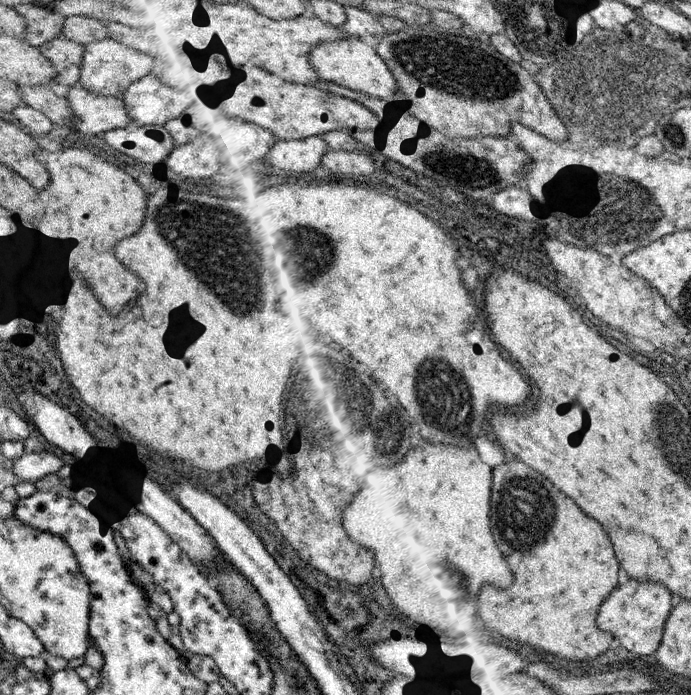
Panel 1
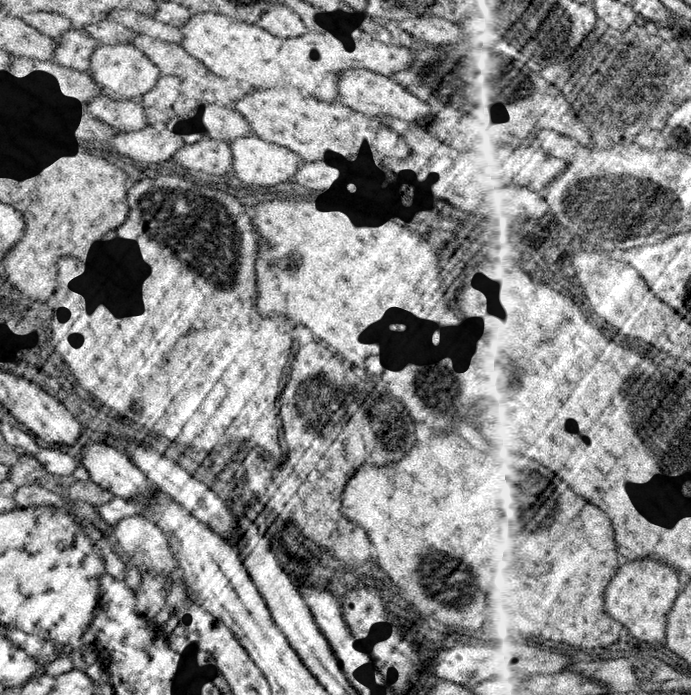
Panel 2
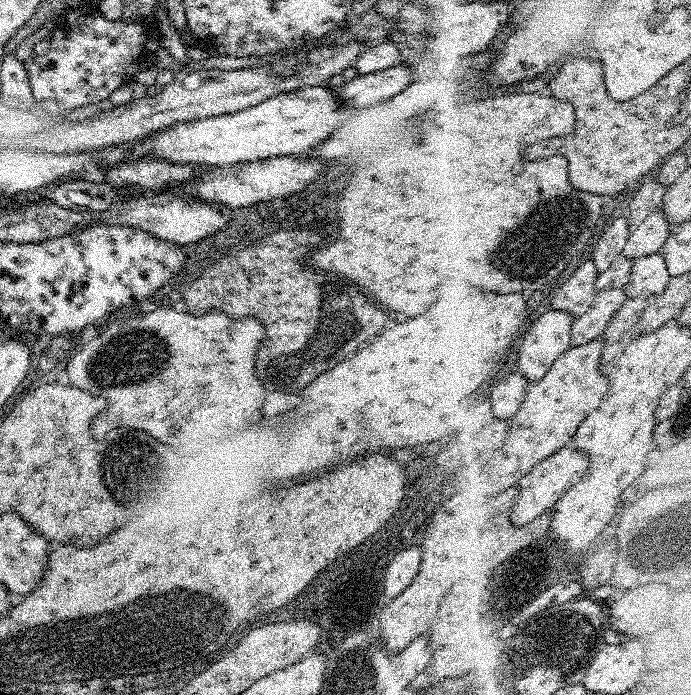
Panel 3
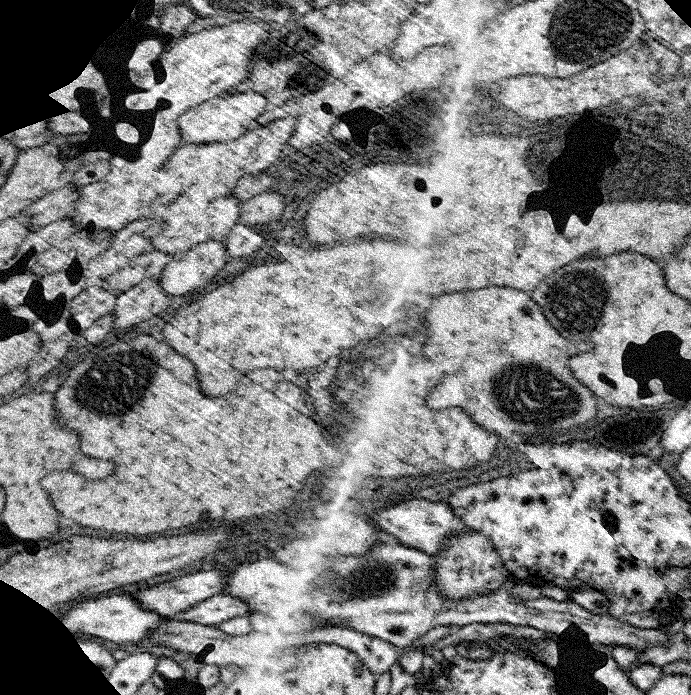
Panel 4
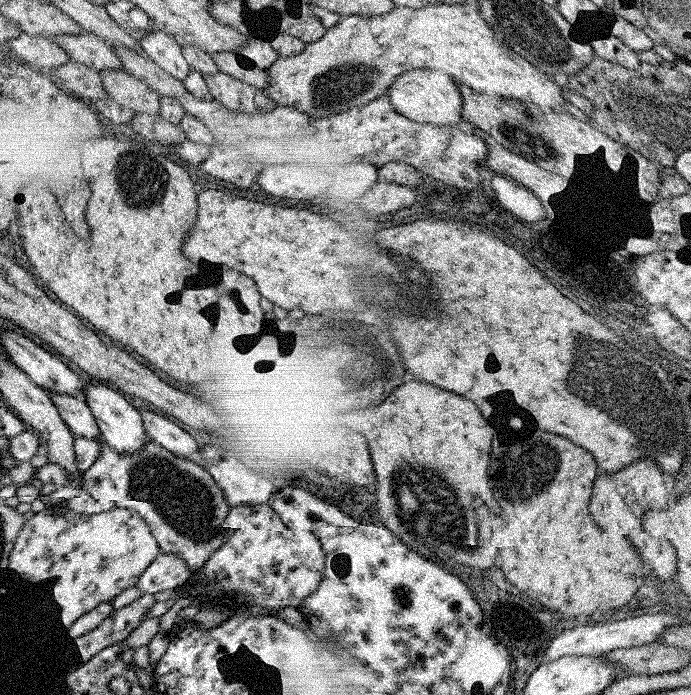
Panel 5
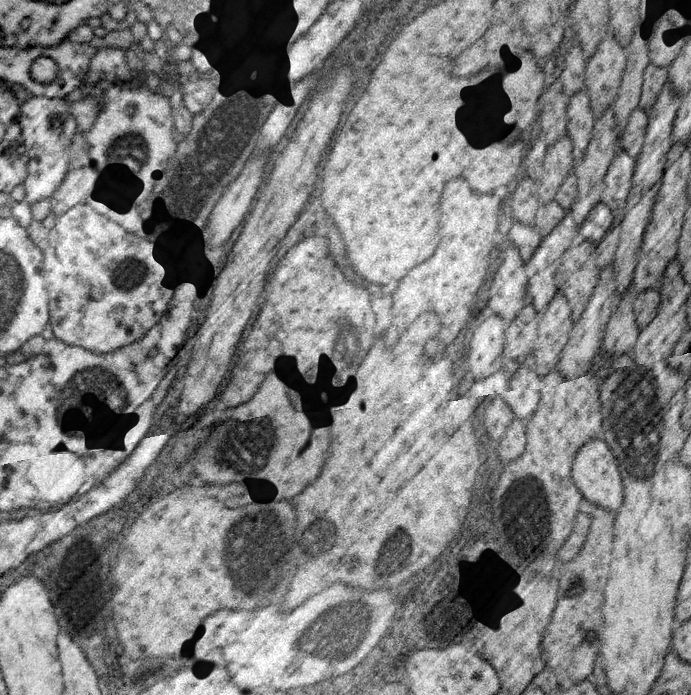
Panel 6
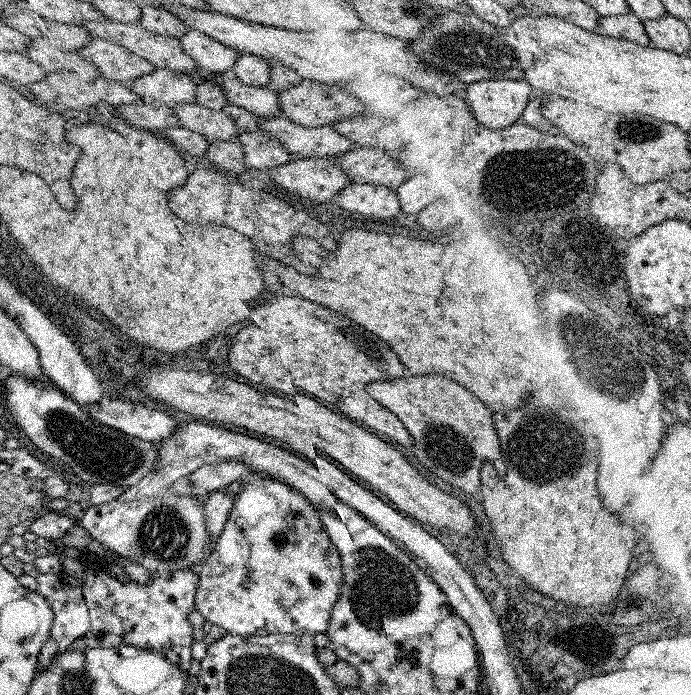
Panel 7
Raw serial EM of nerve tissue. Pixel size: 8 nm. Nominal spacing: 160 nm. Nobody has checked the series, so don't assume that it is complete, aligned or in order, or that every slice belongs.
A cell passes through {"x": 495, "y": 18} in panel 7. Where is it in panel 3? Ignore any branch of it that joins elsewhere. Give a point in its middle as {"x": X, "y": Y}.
{"x": 667, "y": 537}

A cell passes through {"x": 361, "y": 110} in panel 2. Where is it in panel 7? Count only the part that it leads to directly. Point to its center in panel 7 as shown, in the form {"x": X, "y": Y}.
{"x": 500, "y": 104}

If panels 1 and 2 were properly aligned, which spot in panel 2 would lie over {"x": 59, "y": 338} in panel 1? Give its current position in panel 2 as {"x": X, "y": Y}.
{"x": 55, "y": 340}

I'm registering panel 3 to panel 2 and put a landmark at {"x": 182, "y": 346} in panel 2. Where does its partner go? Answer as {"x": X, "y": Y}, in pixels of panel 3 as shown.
{"x": 432, "y": 211}

